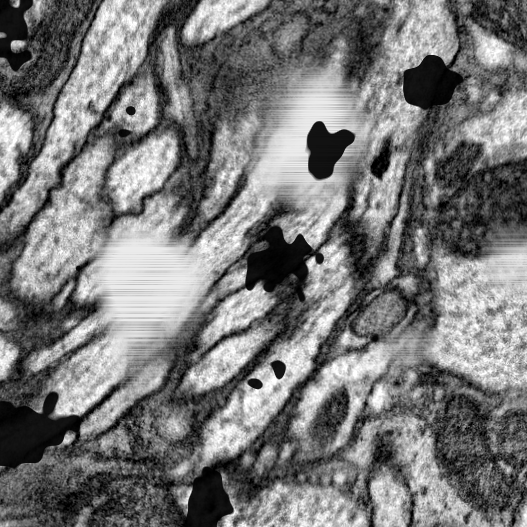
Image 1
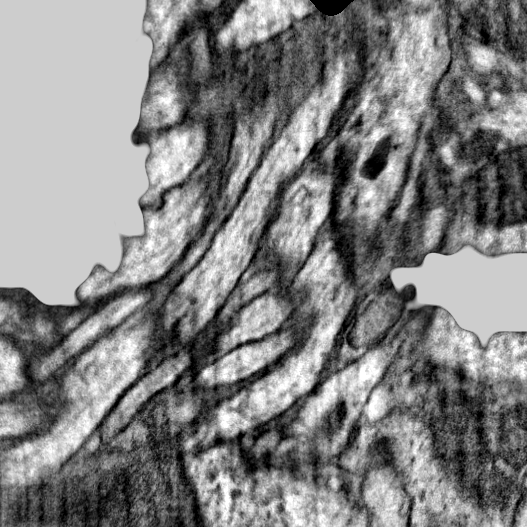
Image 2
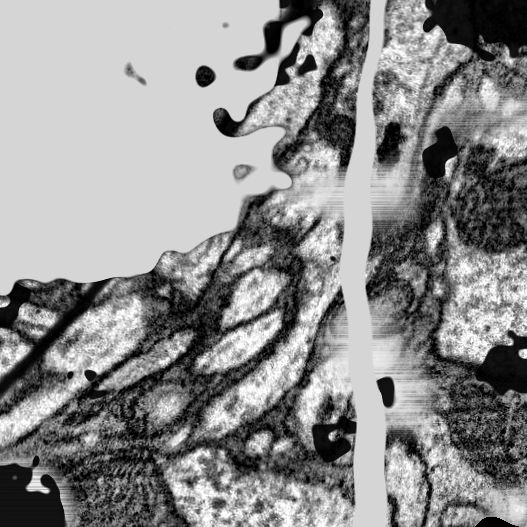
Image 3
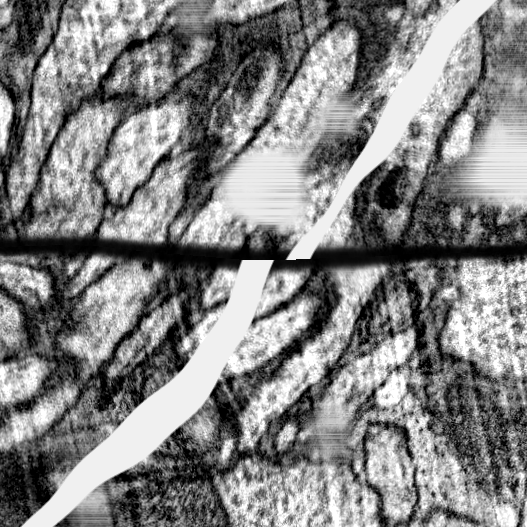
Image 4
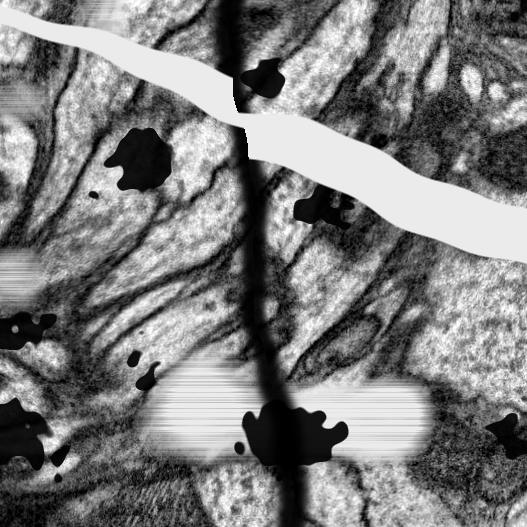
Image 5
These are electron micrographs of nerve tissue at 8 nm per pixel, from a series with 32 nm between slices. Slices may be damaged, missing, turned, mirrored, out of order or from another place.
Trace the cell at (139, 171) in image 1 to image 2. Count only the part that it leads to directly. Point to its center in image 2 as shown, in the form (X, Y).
(167, 158)

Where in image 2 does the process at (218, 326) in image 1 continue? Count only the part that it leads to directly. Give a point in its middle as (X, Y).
(265, 315)

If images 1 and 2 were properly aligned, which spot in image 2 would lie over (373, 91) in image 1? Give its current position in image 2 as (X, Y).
(367, 106)

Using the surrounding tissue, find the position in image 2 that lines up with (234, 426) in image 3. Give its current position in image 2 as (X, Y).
(246, 425)

